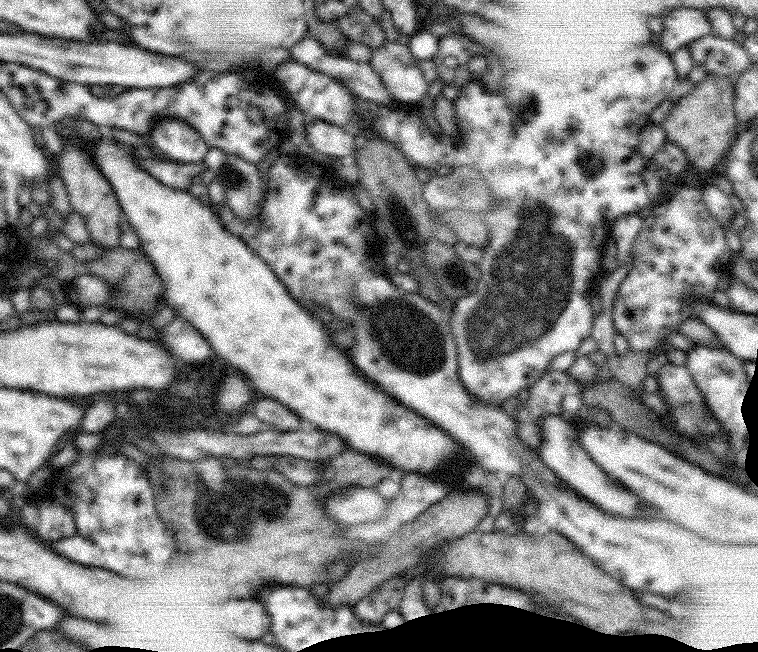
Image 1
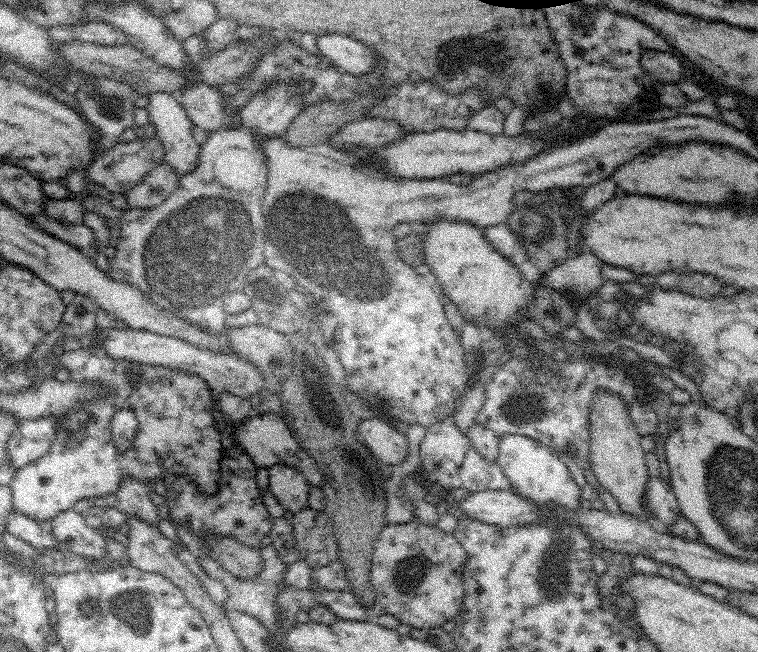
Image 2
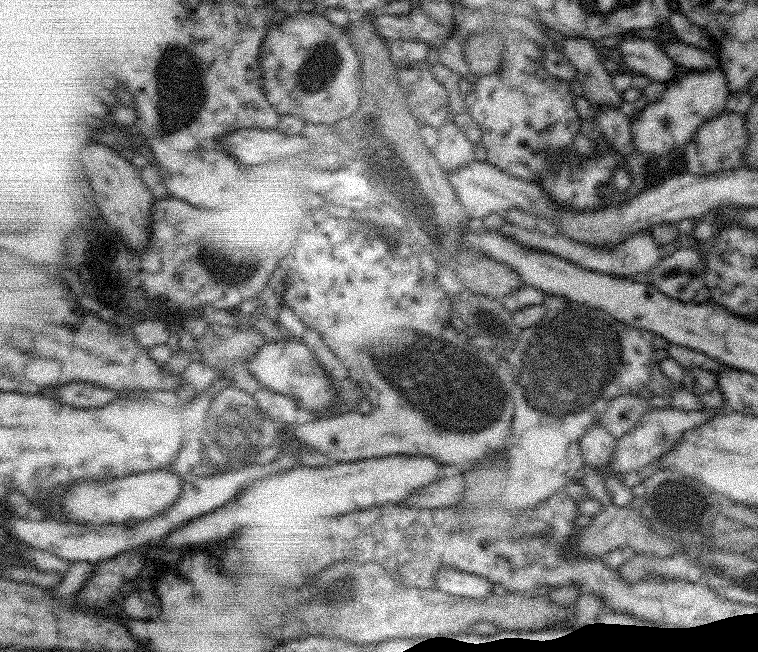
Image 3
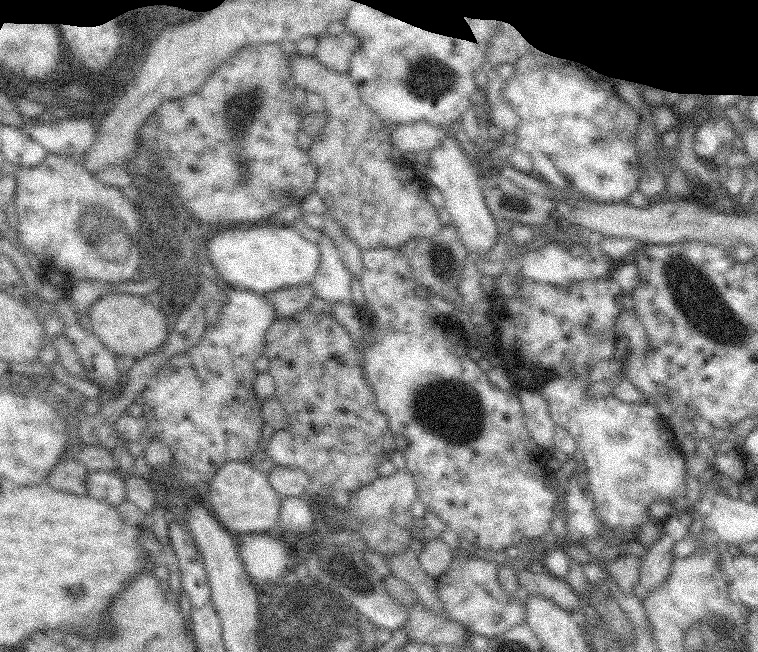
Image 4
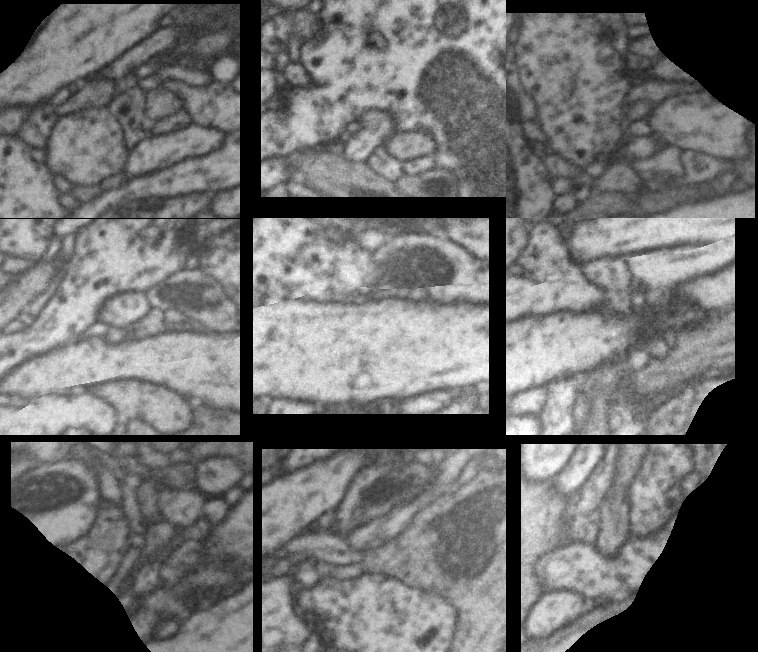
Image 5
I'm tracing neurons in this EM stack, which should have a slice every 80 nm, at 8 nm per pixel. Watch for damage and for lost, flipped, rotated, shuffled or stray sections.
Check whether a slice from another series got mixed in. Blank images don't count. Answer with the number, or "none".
4

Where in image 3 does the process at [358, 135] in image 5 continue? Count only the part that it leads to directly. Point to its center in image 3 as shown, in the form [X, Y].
[641, 253]

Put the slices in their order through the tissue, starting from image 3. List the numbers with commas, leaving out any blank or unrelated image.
3, 2, 1, 5

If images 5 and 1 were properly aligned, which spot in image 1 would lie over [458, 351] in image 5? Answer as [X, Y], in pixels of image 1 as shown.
[345, 405]

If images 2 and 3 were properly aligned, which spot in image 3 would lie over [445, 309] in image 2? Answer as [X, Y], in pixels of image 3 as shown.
[319, 333]

